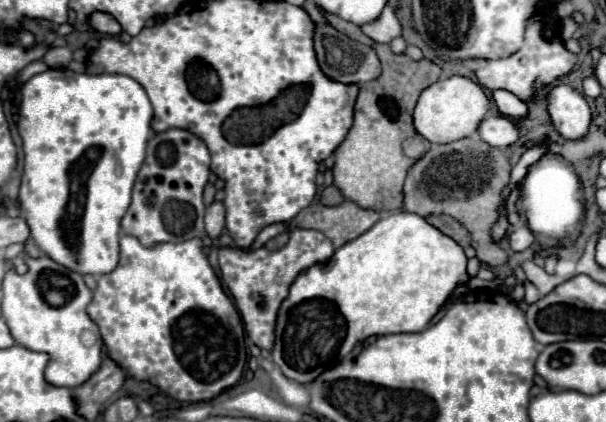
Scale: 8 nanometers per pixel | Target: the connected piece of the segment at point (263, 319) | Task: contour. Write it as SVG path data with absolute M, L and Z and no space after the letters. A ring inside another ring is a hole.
M294 228L290 232L288 242L278 250L268 250L260 246L256 250L244 250L238 246L222 246L218 248L218 264L220 278L226 286L228 294L234 300L234 306L244 322L244 330L248 338L264 350L270 350L274 344L274 326L276 312L280 302L286 298L292 280L306 268L316 262L326 262L334 254L332 242L318 230Z

